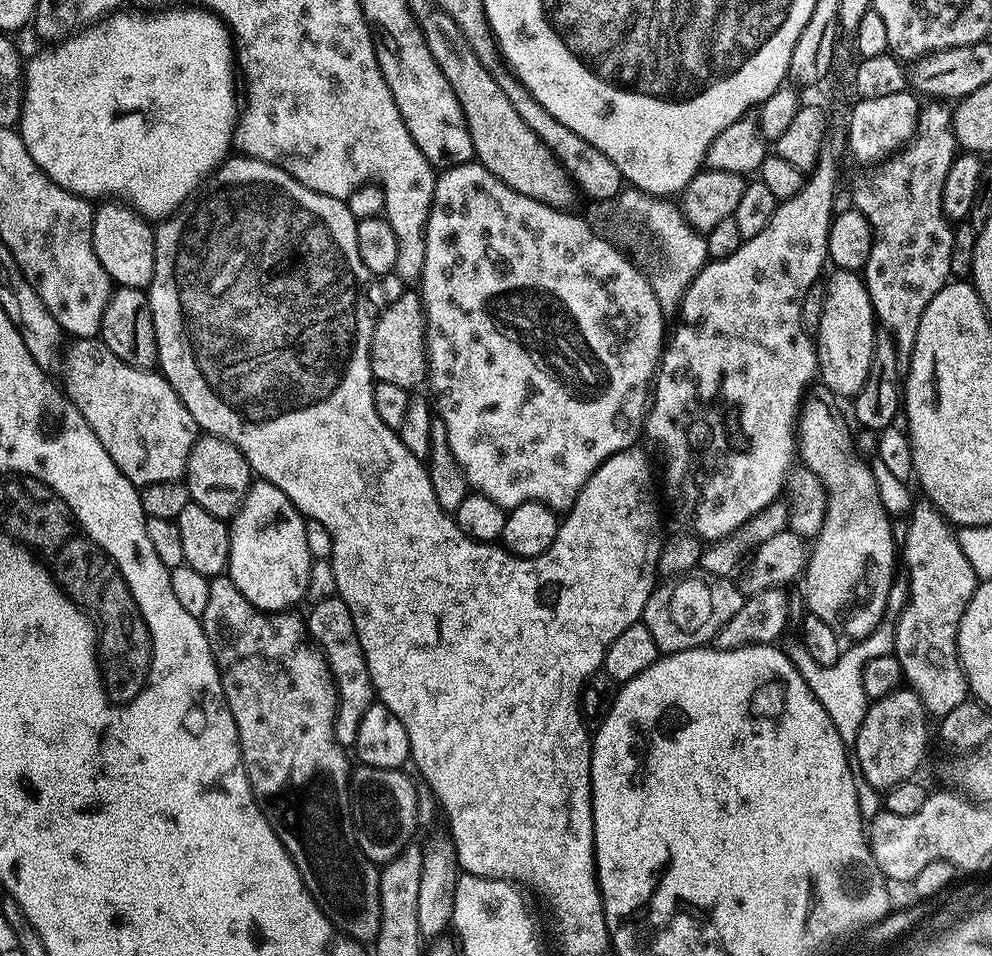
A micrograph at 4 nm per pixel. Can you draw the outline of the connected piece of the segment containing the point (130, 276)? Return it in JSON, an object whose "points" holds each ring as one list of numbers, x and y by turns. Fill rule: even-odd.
{"points":[[123,203,101,204,104,205,95,209,92,218,92,241,98,254,98,262,102,262,113,285,121,288,147,289,152,282,156,257,156,233,153,225,141,213]]}

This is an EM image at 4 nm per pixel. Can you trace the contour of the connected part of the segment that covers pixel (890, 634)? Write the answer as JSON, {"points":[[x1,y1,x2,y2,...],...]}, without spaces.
{"points":[[885,618,880,621,879,626,866,637,857,639,853,648,845,647,841,651,838,662,834,666,818,666,814,658,806,650,806,646,799,639,783,641,784,653,790,658,790,662,802,674,802,678,810,686,814,698,822,702,826,714,834,722,838,734,842,738,844,745,853,743,862,726,865,714,868,713,869,698,866,690,862,686,862,674,866,662,870,662,879,656,886,656,895,653,896,650,896,620]]}

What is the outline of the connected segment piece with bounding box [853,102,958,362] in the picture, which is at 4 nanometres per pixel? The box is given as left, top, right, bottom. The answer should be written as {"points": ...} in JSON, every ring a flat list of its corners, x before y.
{"points":[[932,102,923,109,916,135,910,143,888,157,875,169,872,178,857,186,854,192,854,208,867,217,872,227,872,249,862,269,862,279,872,299,872,311,879,323,892,333,896,352,901,361,912,358,912,347,922,322,926,306,950,280,950,258,952,257,953,229,942,210,942,182,958,152,956,136,952,132,952,112,947,103]]}

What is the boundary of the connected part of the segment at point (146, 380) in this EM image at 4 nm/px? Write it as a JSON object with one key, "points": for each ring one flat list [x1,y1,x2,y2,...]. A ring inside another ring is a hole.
{"points":[[76,338,71,343,64,352,64,392,72,399,69,400,71,407,80,411,90,430,100,437,114,466,137,486,181,479,198,429,190,410,186,410,171,384,159,371,135,368,122,362,122,358,115,356,99,338],[143,432,172,432,172,436,140,436]]}

